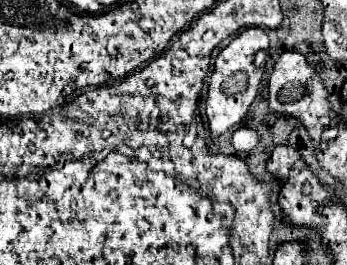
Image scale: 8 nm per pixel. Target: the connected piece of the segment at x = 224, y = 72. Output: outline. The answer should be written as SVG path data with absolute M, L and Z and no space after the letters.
M247 28L229 46L225 46L217 60L215 70L209 78L207 94L207 120L211 128L211 138L221 136L231 126L239 126L259 92L259 84L265 72L265 60L269 54L269 38L261 28Z

